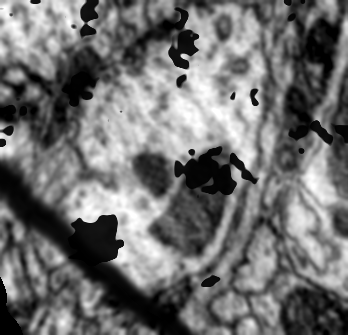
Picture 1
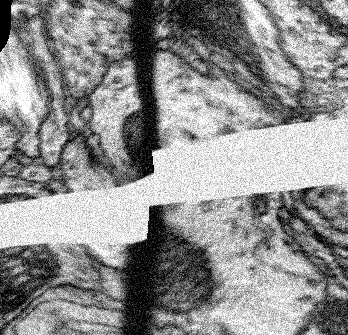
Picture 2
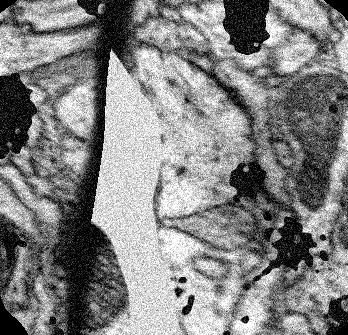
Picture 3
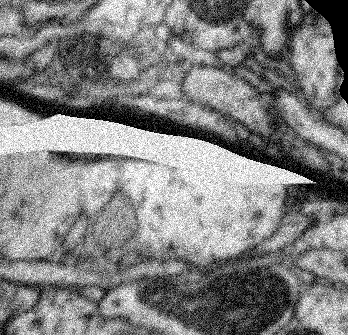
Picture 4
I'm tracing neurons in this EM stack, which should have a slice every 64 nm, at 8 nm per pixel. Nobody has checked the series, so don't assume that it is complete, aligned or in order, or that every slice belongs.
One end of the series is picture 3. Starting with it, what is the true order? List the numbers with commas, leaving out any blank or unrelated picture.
3, 4, 2, 1

